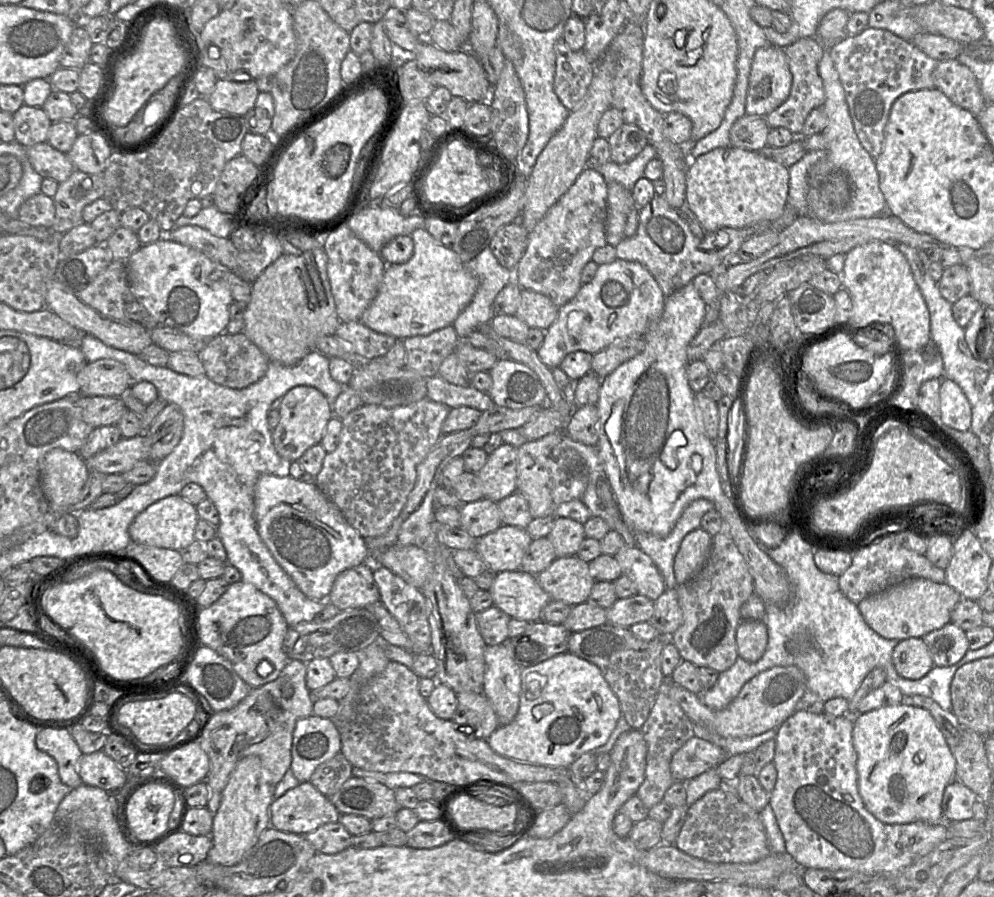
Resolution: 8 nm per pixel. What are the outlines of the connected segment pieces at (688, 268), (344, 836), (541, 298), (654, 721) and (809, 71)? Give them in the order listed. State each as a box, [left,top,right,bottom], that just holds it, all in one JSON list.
[[615,195,796,298],[304,821,352,854],[515,288,559,330],[635,676,695,809],[765,37,825,136]]

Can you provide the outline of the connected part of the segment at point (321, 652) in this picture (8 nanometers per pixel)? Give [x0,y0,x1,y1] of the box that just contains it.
[283,608,381,663]

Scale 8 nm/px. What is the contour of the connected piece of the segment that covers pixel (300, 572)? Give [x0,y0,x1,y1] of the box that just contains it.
[254,475,369,603]

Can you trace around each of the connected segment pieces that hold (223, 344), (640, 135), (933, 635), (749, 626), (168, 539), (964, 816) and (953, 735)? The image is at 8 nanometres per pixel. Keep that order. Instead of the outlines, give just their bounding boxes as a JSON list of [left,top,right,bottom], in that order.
[[198,332,270,389],[608,123,648,164],[922,622,969,666],[736,620,768,662],[128,495,198,551],[941,780,977,822],[905,695,965,747]]

